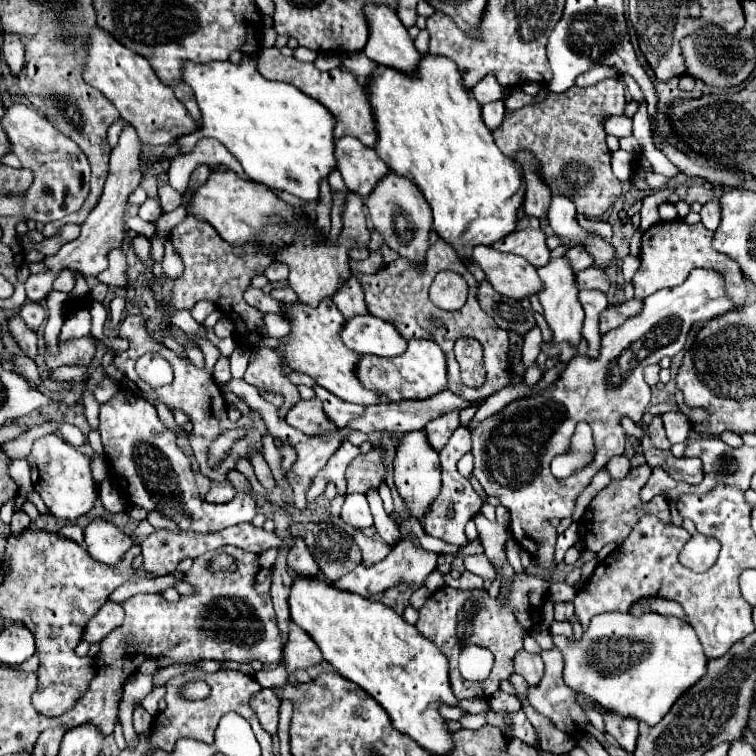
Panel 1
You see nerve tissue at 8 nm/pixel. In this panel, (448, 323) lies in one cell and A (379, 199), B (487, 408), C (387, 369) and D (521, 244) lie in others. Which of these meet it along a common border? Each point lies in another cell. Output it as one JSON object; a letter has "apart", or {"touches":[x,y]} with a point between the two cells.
{"A":{"touches":[412,261]},"B":{"touches":[496,391]},"C":{"touches":[442,352]},"D":"apart"}

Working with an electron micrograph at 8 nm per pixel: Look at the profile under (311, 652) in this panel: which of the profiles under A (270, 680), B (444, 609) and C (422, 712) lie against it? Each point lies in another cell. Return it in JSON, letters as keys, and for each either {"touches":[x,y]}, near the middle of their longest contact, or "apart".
{"A":{"touches":[285,668]},"B":"apart","C":{"touches":[310,638]}}

